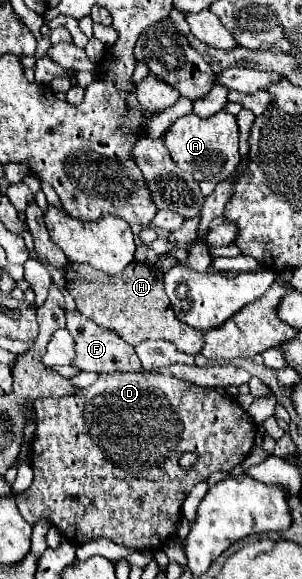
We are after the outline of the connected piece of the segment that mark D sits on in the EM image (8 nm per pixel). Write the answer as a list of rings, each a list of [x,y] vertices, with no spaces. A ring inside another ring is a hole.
[[[102,373],[90,387],[78,389],[74,395],[64,395],[60,399],[54,399],[54,397],[36,399],[34,409],[36,409],[36,433],[34,433],[32,451],[30,451],[30,467],[34,471],[34,481],[24,493],[20,493],[20,497],[16,495],[16,505],[20,507],[20,513],[24,515],[24,519],[28,519],[28,523],[32,523],[32,525],[38,519],[48,519],[64,537],[68,535],[68,541],[72,541],[72,543],[86,543],[100,535],[100,537],[106,537],[106,539],[110,539],[118,545],[124,545],[126,549],[134,549],[134,551],[162,549],[162,545],[166,545],[168,539],[172,539],[172,535],[176,533],[178,523],[180,523],[180,507],[182,505],[178,505],[178,491],[188,493],[196,483],[206,481],[210,473],[230,471],[232,467],[242,463],[242,459],[252,451],[254,437],[256,437],[256,423],[252,421],[248,411],[244,411],[238,405],[238,401],[234,397],[222,395],[214,387],[198,387],[198,385],[182,381],[178,377],[156,375],[156,373]],[[184,453],[198,455],[196,465],[188,471],[180,469],[180,465],[178,465],[178,461]]]

